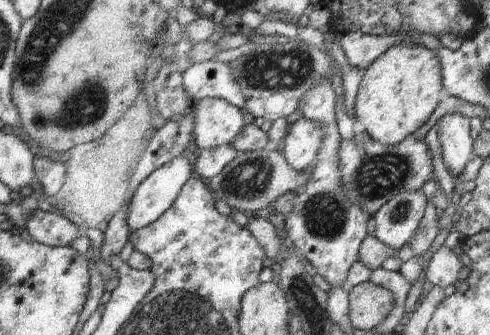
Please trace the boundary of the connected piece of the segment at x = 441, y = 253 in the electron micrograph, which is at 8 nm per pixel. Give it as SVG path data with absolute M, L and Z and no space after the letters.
M442 245L431 256L427 266L426 280L433 286L445 289L455 285L466 273L465 258L457 251Z

